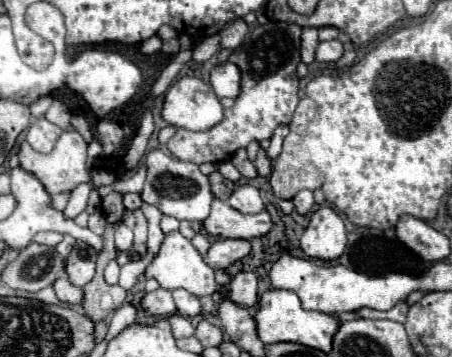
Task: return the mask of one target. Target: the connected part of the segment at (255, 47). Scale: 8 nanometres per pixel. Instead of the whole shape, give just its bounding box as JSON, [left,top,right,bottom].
[167,21,301,165]

